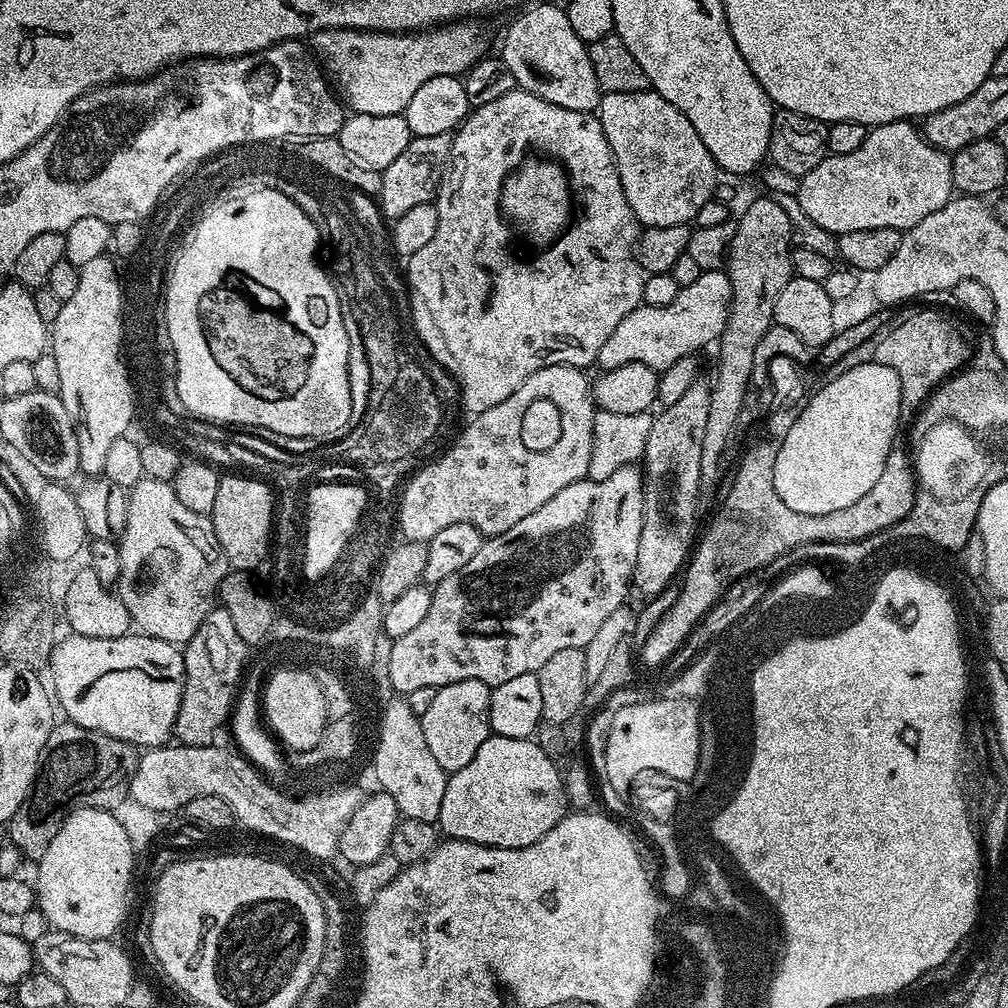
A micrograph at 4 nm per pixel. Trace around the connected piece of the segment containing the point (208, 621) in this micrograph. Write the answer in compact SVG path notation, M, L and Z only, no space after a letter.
M222 606L213 607L208 616L198 626L194 638L183 645L184 653L184 693L176 718L174 736L181 744L202 746L213 743L216 731L229 723L234 709L234 701L245 675L244 659L250 652L249 645L242 642L238 629Z

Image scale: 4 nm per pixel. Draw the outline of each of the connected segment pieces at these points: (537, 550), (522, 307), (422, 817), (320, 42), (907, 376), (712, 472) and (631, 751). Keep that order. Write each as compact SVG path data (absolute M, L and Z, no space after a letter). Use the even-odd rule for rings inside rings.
M617 474L606 478L605 481L585 478L566 486L564 490L558 490L558 494L550 498L550 502L546 502L544 506L538 506L534 514L526 514L522 522L514 522L510 530L497 536L487 537L484 545L478 550L478 554L474 554L474 558L470 558L470 562L466 562L462 570L450 574L450 578L435 585L432 588L432 601L426 618L422 618L420 625L415 630L410 630L410 634L391 641L392 649L388 652L388 668L386 668L391 691L396 691L393 692L396 694L407 694L423 688L437 689L450 682L462 682L463 680L477 680L483 684L495 686L502 682L510 682L510 678L518 678L522 674L539 672L542 666L546 666L550 657L558 654L558 650L584 649L590 642L590 638L598 634L598 626L602 626L602 622L606 622L606 618L610 618L614 610L625 605L627 600L624 599L628 596L632 571L635 568L640 529L636 526L632 528L632 516L628 513L628 500L620 493L624 488L622 477L623 475Z
M513 90L510 94L502 94L502 98L495 102L486 102L486 106L472 108L463 124L455 129L452 146L448 150L448 165L440 175L440 188L436 191L434 203L437 214L434 236L426 246L422 246L422 250L418 250L418 254L406 260L408 311L417 341L455 380L459 403L468 414L485 412L490 410L490 406L498 406L498 402L506 402L506 398L510 398L510 394L514 394L530 374L546 366L568 364L581 370L593 367L598 350L602 350L606 338L614 334L618 322L639 308L643 301L646 273L636 260L638 221L630 202L626 202L616 159L610 150L610 142L606 142L599 115L566 110L523 90Z
M392 699L396 700L390 701L380 716L380 733L376 736L376 780L380 783L377 785L390 794L390 798L394 798L396 809L403 819L436 824L440 819L442 794L446 794L449 773L444 772L442 766L438 766L434 754L430 754L430 746L426 746L426 734L422 734L420 718L410 710L407 699Z
M461 18L427 30L410 32L364 32L360 28L329 28L314 32L310 37L310 48L327 79L334 85L339 99L352 112L362 114L401 114L406 102L414 98L422 82L439 76L463 77L479 60L485 59L488 40L475 24L475 19Z
M916 312L913 316L906 317L897 328L891 328L875 341L875 363L890 366L890 370L898 374L901 409L916 410L948 377L968 364L970 344L968 348L963 330L940 312Z
M765 194L756 197L753 204L747 205L743 209L740 220L735 221L736 229L732 235L732 241L728 247L728 259L726 261L726 271L732 283L732 311L728 314L728 321L722 330L718 341L720 353L716 356L716 384L711 385L710 394L710 415L706 417L706 434L702 437L702 474L700 475L701 485L708 486L720 476L720 459L724 456L724 451L728 448L728 439L732 436L732 431L737 431L740 423L740 411L744 405L744 400L750 394L752 384L752 371L754 370L754 350L758 342L762 342L762 334L771 328L774 321L774 302L778 302L778 294L782 294L782 289L786 287L786 282L790 282L794 275L792 271L792 223L778 206L778 202L771 195Z
M656 698L656 700L645 699L638 704L630 706L622 706L622 710L618 710L618 714L614 714L614 722L610 722L610 730L606 738L606 770L602 773L603 779L608 779L608 784L613 788L616 794L621 794L625 789L625 784L628 783L629 777L632 777L634 772L640 772L640 768L664 768L664 772L672 772L672 776L684 776L688 781L695 774L695 768L701 765L700 762L700 718L701 713L698 711L697 705L690 700L666 700Z

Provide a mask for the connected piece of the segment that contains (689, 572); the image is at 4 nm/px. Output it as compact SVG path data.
M762 444L756 452L745 451L740 460L740 469L728 488L728 497L720 508L720 513L712 520L712 525L699 537L686 567L683 569L684 585L680 593L663 611L668 616L668 634L664 634L664 652L654 652L654 658L648 658L643 667L648 670L659 669L662 658L667 660L684 645L686 638L696 628L696 616L712 600L716 599L720 590L726 590L725 584L737 580L786 554L794 546L802 546L810 542L826 542L852 544L856 540L865 541L880 531L894 527L910 514L916 501L918 479L914 471L913 461L900 450L893 450L888 455L886 466L882 466L882 478L860 504L852 504L852 508L844 508L844 512L832 512L832 516L824 516L824 520L804 520L804 516L796 516L796 512L788 512L780 500L776 500L774 487L774 464L772 463L772 444Z

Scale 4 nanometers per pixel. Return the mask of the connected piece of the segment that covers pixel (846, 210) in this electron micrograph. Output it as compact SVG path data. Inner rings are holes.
M906 120L875 125L869 131L866 142L858 146L858 150L837 156L829 154L822 162L818 162L818 166L814 166L814 170L810 170L810 174L799 179L800 189L795 198L802 210L806 210L806 218L818 222L822 230L836 236L850 234L850 230L913 228L918 226L918 222L922 222L922 218L934 214L934 210L942 210L942 206L946 206L954 196L952 156L940 148L935 148L915 123Z

